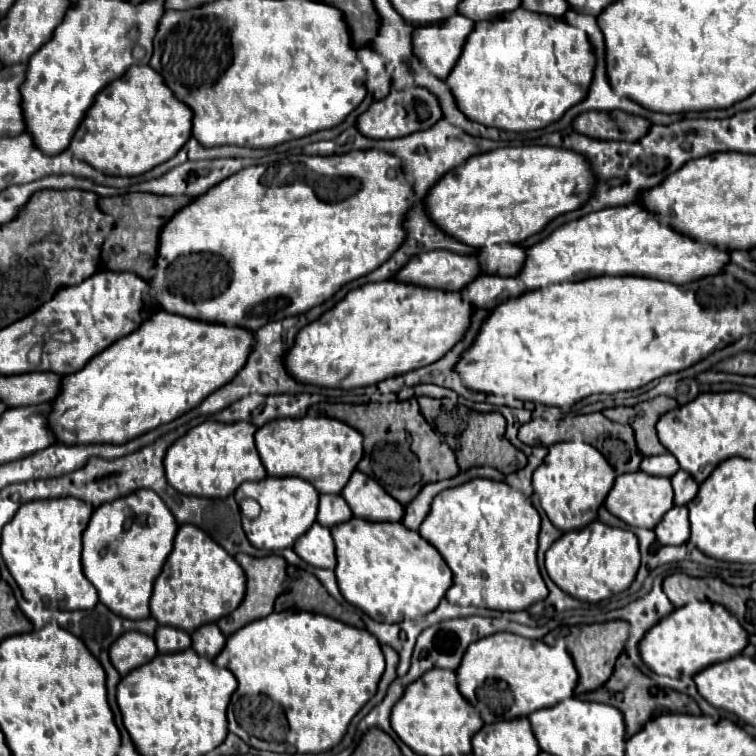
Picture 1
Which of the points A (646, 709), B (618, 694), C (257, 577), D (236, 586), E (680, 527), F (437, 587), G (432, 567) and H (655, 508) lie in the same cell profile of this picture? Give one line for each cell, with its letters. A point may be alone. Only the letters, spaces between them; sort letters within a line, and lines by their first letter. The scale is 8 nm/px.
A B
C
D
E
F G
H

